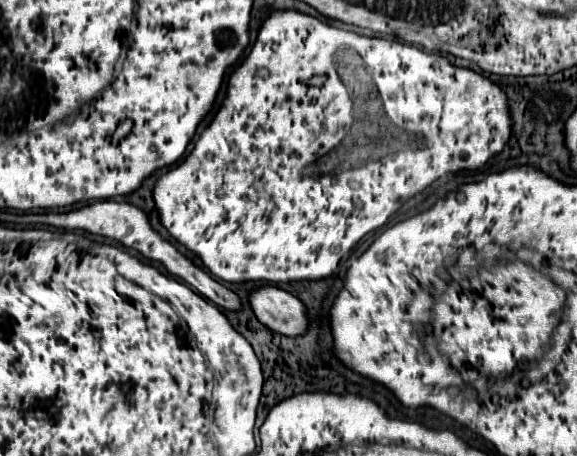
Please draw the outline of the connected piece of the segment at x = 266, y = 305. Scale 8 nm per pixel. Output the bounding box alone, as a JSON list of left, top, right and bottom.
[250,286,308,338]

